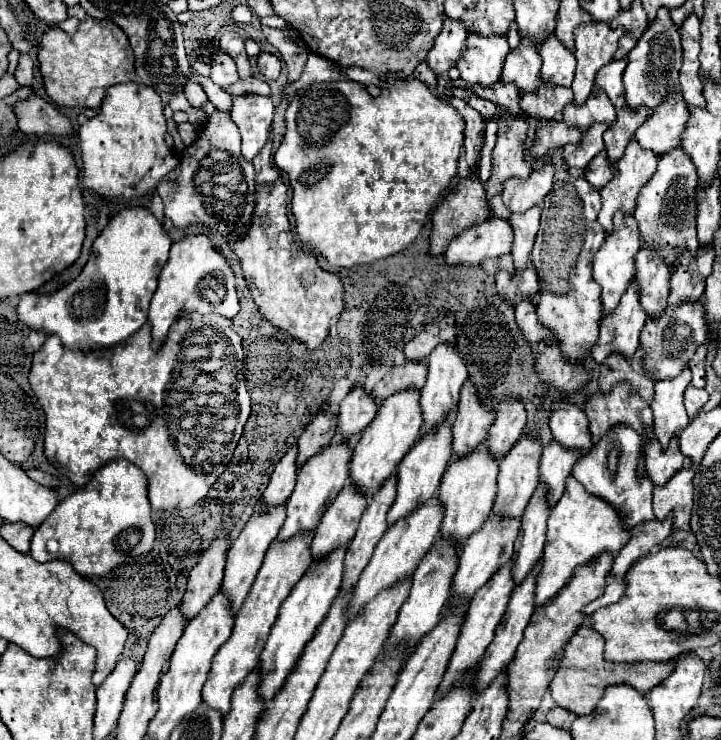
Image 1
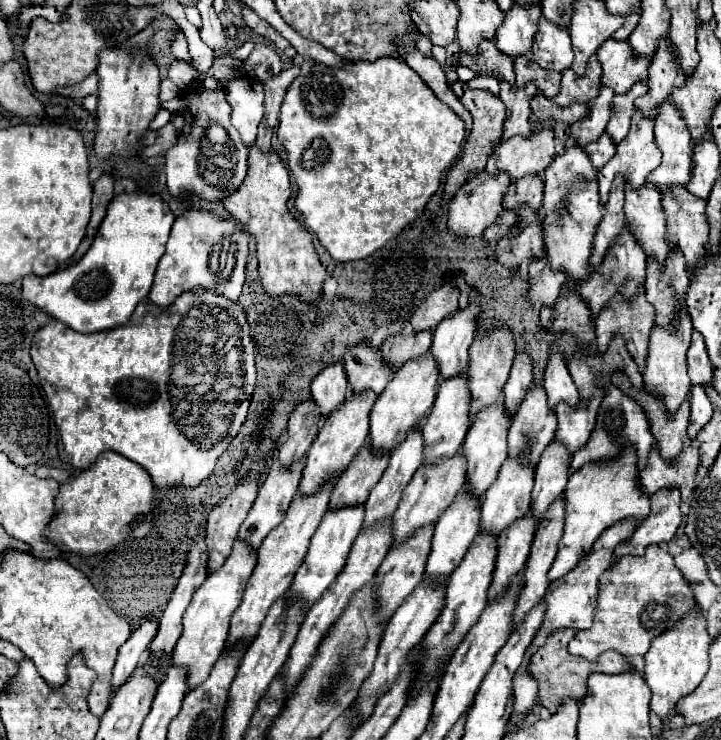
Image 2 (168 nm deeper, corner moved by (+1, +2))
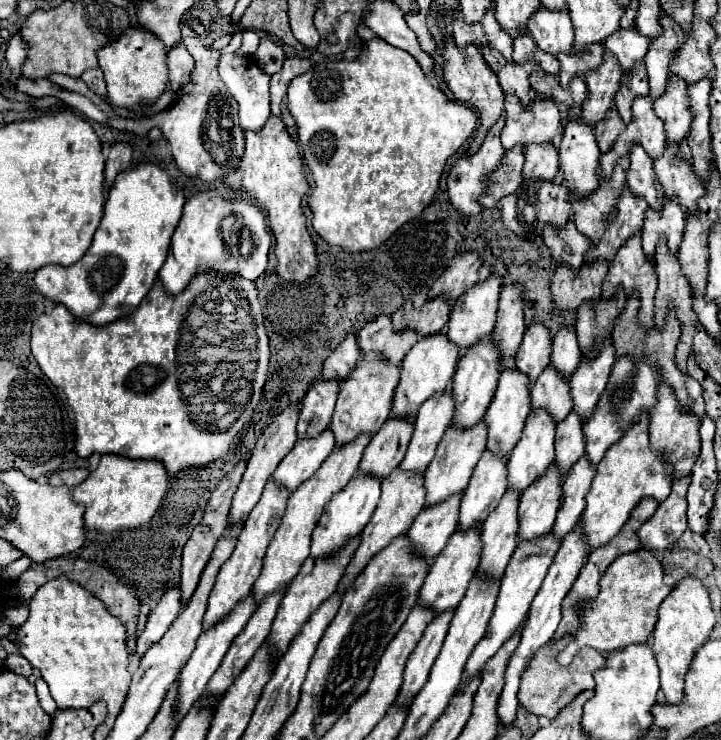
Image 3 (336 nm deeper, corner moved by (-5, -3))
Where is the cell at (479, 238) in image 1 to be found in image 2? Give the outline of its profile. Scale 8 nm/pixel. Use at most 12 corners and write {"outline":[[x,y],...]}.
{"outline":[[475,175],[449,201],[447,229],[481,237],[503,215],[511,181]]}

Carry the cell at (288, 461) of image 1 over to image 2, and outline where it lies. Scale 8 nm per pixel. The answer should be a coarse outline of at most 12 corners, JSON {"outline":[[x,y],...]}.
{"outline":[[313,401],[297,405],[279,463],[301,461],[319,431],[321,415]]}

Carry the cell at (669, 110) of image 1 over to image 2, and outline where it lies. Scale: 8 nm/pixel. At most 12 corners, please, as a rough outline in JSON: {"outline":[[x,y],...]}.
{"outline":[[661,41],[649,65],[649,91],[635,99],[643,117],[655,119],[659,103],[685,83],[685,75]]}

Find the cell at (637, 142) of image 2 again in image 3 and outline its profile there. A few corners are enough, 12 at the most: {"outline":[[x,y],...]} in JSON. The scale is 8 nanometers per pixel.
{"outline":[[637,96],[631,122],[601,154],[603,174],[611,176],[615,160],[641,142],[651,158],[663,154],[663,120],[649,96]]}

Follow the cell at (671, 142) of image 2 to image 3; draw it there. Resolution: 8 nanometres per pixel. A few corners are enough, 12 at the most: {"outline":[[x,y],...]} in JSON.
{"outline":[[671,74],[653,110],[667,142],[679,144],[691,126],[687,82]]}

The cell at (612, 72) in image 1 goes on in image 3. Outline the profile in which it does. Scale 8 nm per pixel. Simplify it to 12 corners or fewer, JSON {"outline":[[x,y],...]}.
{"outline":[[619,28],[605,42],[623,68],[643,62],[651,44],[637,28]]}

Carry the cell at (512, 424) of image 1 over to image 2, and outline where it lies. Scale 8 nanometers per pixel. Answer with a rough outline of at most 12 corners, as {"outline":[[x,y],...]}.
{"outline":[[515,355],[503,405],[517,413],[531,383],[533,367],[525,355]]}

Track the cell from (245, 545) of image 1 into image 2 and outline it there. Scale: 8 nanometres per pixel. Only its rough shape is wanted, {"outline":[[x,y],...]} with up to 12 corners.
{"outline":[[277,461],[239,529],[239,541],[261,545],[287,515],[301,463]]}

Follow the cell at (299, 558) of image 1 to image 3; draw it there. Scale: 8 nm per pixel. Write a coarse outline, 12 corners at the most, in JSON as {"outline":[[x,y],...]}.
{"outline":[[371,436],[335,446],[289,498],[267,548],[255,600],[287,586],[311,532],[347,486]]}

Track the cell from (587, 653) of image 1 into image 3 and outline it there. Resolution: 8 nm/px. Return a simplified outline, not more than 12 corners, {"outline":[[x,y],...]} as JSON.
{"outline":[[563,636],[539,648],[521,674],[519,704],[555,718],[595,686],[605,656],[581,648],[569,666]]}

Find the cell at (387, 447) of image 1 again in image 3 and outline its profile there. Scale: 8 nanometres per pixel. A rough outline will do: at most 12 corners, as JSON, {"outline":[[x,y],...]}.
{"outline":[[421,338],[401,362],[393,416],[415,418],[455,374],[459,346]]}

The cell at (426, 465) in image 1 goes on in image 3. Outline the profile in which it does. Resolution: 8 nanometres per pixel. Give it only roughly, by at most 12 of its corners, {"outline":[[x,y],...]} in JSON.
{"outline":[[493,336],[459,358],[453,424],[477,424],[501,376]]}

